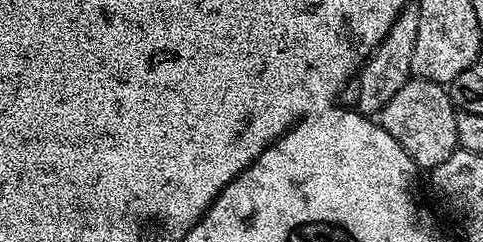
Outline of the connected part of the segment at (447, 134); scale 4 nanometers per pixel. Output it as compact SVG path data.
M417 78L409 79L396 94L393 94L380 113L380 123L385 132L392 134L392 138L400 142L400 146L408 154L408 158L412 158L415 166L426 170L440 166L440 162L459 151L457 121L458 112L447 89L431 80Z

